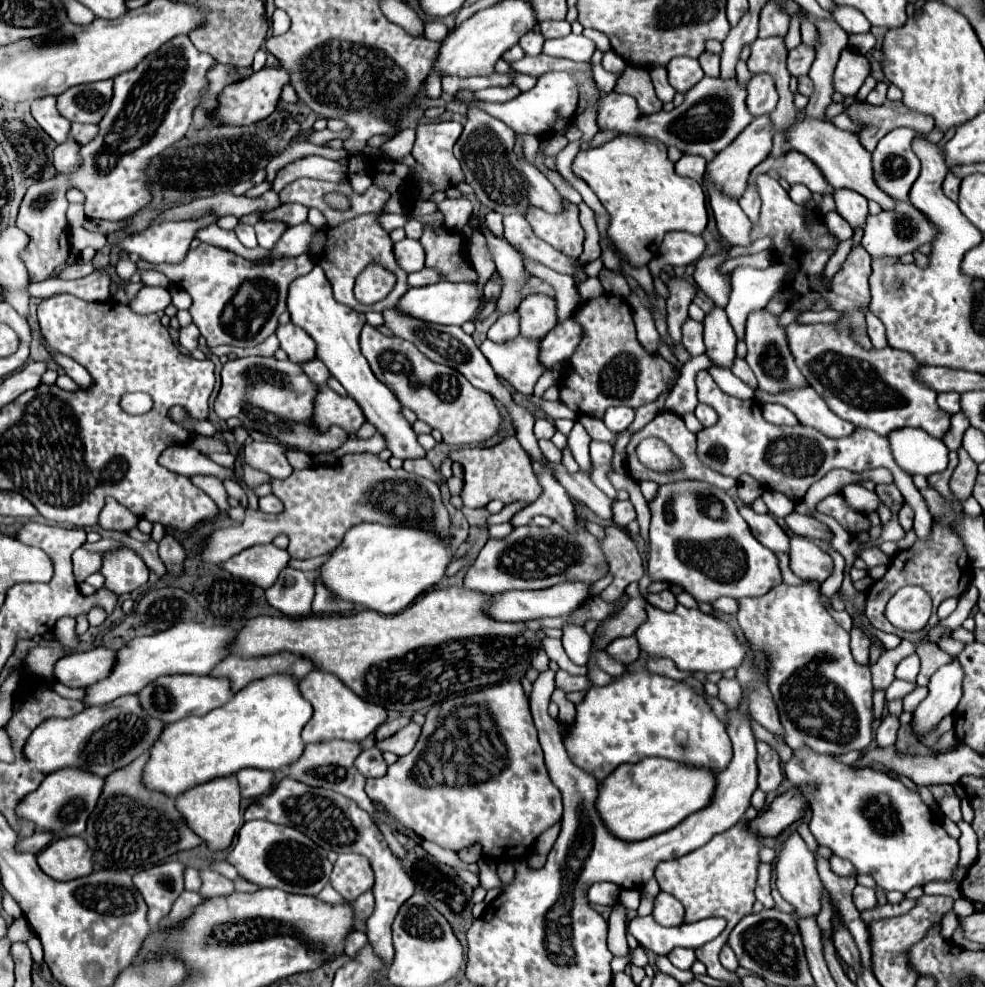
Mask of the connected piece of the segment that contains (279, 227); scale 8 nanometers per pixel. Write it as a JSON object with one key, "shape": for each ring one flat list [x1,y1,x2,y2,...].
{"shape":[[257,221,255,223,255,233,257,241,261,247,273,247,279,237,285,233,287,225,285,223,275,223,275,221]]}

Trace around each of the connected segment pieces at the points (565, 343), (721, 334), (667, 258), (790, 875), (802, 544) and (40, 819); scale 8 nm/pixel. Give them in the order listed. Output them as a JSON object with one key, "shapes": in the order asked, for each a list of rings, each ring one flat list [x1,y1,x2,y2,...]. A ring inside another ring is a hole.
{"shapes":[[[573,317,565,319,541,339,541,355,539,355,541,363,545,367,553,367,561,361,567,361,575,353,581,339,583,339,581,325]],[[713,307,705,319,705,347,707,347,707,355,713,359,713,363,717,367,731,367,733,359,735,359,735,331,727,319,725,309,721,307]],[[673,231,667,233,661,245,661,253,651,261,649,269,653,275,661,271,663,265,691,265,697,259,701,259,705,251,705,241,697,235,683,233,683,231]],[[793,833,787,837,783,843,781,855,777,859,777,881,775,881,779,893,783,895,785,901,793,905,793,917,803,919,803,917,817,917,821,911,821,893,823,893,823,883,817,875,815,867,815,857,807,849,805,841,801,839,799,833]],[[793,537,789,543,789,567,801,579,823,583,833,571,833,559,805,537]],[[59,769,49,773,37,791,29,793,17,807,17,813,37,825,37,829,49,829,55,835,79,835,85,831,85,823,97,805,105,779,85,769]]]}

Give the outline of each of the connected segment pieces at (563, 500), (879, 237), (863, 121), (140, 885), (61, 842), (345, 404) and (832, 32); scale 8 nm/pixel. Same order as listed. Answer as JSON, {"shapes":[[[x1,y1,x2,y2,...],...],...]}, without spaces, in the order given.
{"shapes":[[[541,473,541,475,537,475,537,479,541,481,543,495,511,519,513,527,529,523,533,515,547,515,553,521,559,521,561,525,565,525,565,529,573,529,577,515,573,511,573,503,569,499,569,495,565,493,565,489,561,489,561,485,557,485,557,481,553,481,553,477,549,477,549,473]],[[897,203,897,209,893,213,879,213,879,215,869,215,867,225,865,225,865,235,863,235,863,247,871,257,901,257,905,253,915,251,919,245,929,243,929,237,933,237,933,227,913,205,909,203]],[[857,101,845,109,849,119,861,125,861,131,857,133,861,139,861,145,867,151,875,151,877,141,885,137,891,129,897,127,909,127,915,129,919,135,927,135,933,129,931,117,921,117,921,113,913,113,911,109,905,109,905,103,901,101,885,101,883,105,875,107,865,101]],[[169,861,133,875,133,883,149,907,151,927,157,927,157,923,169,913,173,901,183,893,183,869,183,863]],[[65,837,53,841,37,855,43,873,57,881,71,881,93,871,93,851,81,837]],[[319,385,311,421,315,429,327,431,331,425,339,425,345,433,355,433,361,427,361,421,365,421,365,415,351,397,341,397,327,385]],[[815,19,817,29,821,33,821,45,815,49,817,57,809,71,809,77,815,83,815,91,809,97,809,105,805,107,805,117,809,119,825,119,825,109,833,101,833,71,839,59,841,49,847,47,847,33,835,23,827,19]]]}

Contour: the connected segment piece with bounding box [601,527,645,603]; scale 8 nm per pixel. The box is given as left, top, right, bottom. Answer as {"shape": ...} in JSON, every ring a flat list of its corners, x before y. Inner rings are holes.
{"shape":[[607,527,605,531,607,531,607,539,601,541,601,547,609,561,611,573,615,575,613,583,605,589,605,593,609,595,609,603,615,603,621,599,629,583,639,581,643,577,645,569,643,569,643,559,633,539,627,533,615,527]]}

